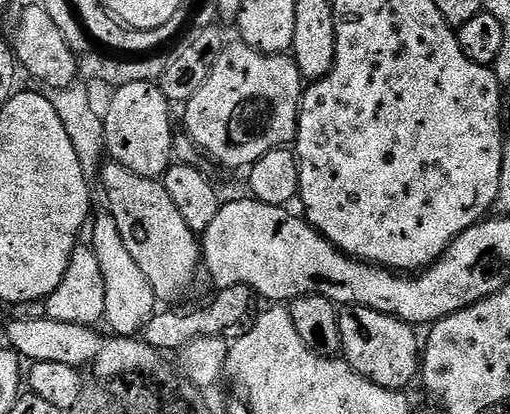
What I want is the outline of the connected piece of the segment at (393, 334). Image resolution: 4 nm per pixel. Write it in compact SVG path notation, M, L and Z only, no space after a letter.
M346 305L339 312L339 327L337 328L337 340L341 343L340 356L346 365L351 366L363 379L375 383L384 389L398 391L408 390L412 381L416 382L421 367L421 355L423 352L422 342L417 341L418 330L398 317L392 317L386 313L380 313L367 307L358 305Z

